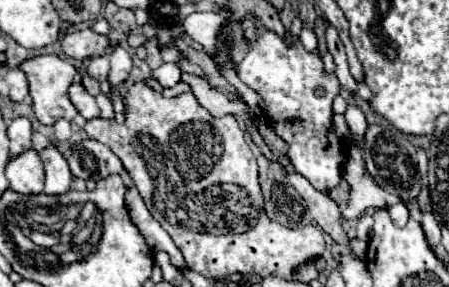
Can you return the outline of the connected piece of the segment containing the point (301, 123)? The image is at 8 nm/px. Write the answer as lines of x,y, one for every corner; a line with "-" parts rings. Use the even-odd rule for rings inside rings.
265,32
255,38
249,54
239,64
239,78
261,94
275,132
289,144
287,156
295,170
323,194
337,186
339,166
345,162
345,146
335,134
331,104
341,86
335,74
323,70
321,56
307,52
299,40
293,40
293,46
287,46
277,34
-
319,88
325,90
323,96
317,96

